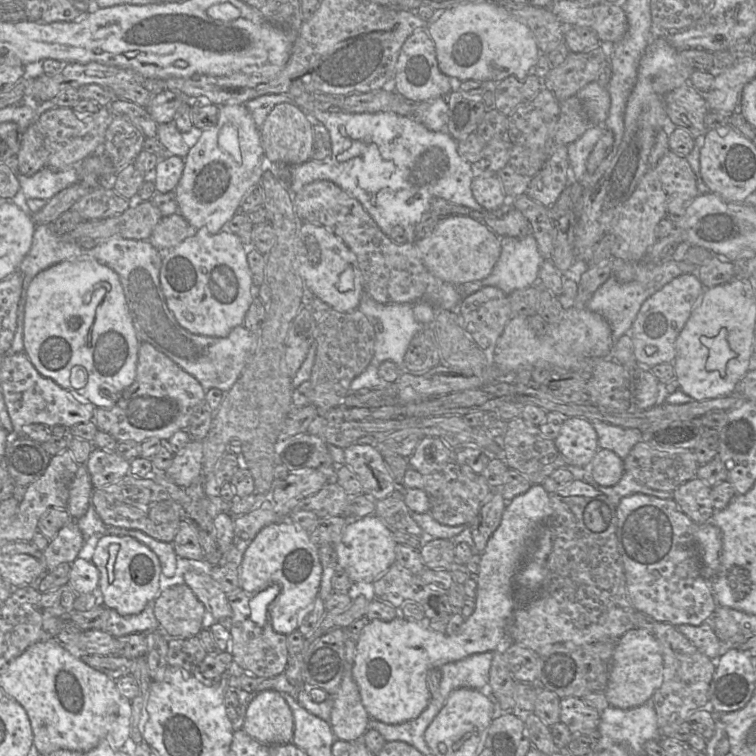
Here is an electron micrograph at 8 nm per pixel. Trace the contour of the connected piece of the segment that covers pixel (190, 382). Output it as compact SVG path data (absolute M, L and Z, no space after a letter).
M141 341L134 382L122 393L113 406L95 408L92 421L98 430L110 434L117 441L135 441L140 444L149 439L168 441L176 432L188 429L193 408L204 402L205 398L206 391L196 378L151 344Z

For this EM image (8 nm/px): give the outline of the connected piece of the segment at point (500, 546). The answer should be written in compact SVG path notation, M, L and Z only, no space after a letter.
M542 484L507 502L498 528L481 553L477 575L475 609L456 635L430 628L430 620L409 622L397 616L391 621L373 619L357 642L353 678L362 704L371 719L400 724L417 718L430 702L427 678L434 668L462 660L476 653L494 652L509 640L509 621L515 609L515 577L524 567L524 553L538 528L552 513L550 494Z

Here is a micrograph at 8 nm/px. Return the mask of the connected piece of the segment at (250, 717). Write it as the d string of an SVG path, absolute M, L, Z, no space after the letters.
M268 690L253 699L246 712L242 729L264 744L292 743L293 713L281 693Z

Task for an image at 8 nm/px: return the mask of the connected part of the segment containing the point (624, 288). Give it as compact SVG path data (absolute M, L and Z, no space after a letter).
M668 261L659 265L645 264L640 274L631 282L620 283L613 275L595 292L587 308L604 317L611 326L613 340L616 343L624 334L631 333L633 324L644 302L673 279L697 273L698 267L684 261Z

